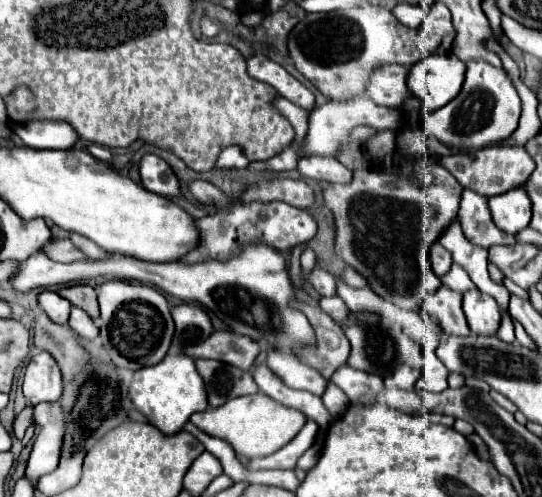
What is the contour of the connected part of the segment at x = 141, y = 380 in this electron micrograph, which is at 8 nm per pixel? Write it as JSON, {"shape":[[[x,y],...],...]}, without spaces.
{"shape":[[[165,356],[159,364],[137,370],[129,386],[129,398],[133,400],[133,406],[147,418],[147,422],[165,436],[177,434],[191,414],[207,408],[205,384],[195,370],[193,358],[189,356]]]}

